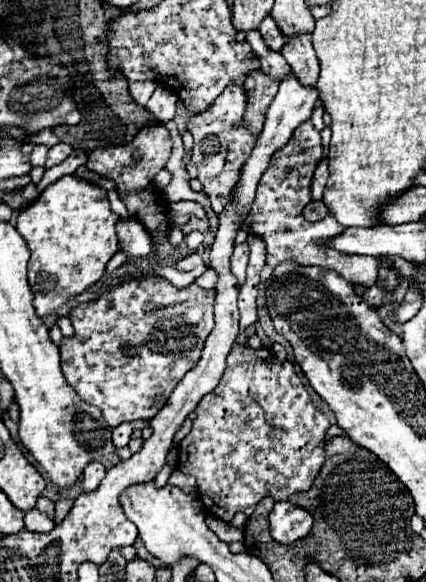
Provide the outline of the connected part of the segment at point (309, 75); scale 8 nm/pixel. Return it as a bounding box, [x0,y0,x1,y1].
[282,36,320,88]

